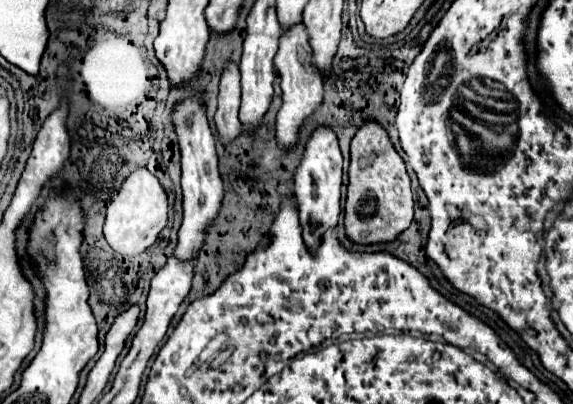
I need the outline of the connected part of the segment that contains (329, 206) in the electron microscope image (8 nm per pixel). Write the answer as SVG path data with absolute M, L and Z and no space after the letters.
M317 126L313 130L313 134L309 136L305 150L303 150L303 158L301 164L297 168L295 174L295 196L299 202L299 216L301 216L301 224L303 224L303 238L307 242L309 250L315 250L321 234L329 228L337 226L339 220L339 198L341 198L341 164L343 164L343 156L339 150L339 142L337 142L337 134L323 126Z

